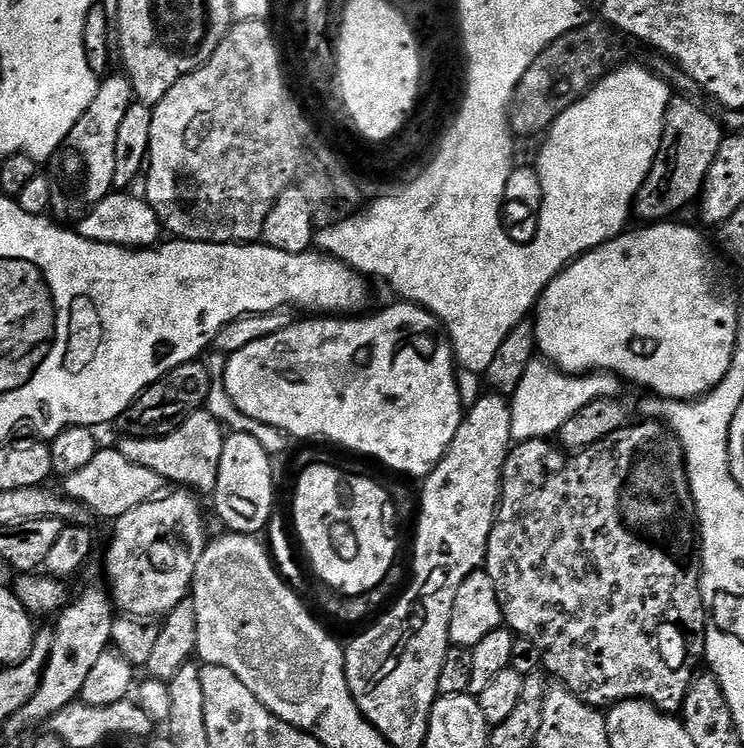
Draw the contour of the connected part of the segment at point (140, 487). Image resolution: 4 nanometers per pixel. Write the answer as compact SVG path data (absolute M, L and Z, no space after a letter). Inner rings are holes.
M105 447L78 474L63 477L62 491L72 500L85 504L97 517L105 516L109 522L119 520L122 514L130 514L138 506L148 500L155 500L165 491L166 482L154 470L146 470L146 466L138 466L138 462L130 462L126 454L115 447Z

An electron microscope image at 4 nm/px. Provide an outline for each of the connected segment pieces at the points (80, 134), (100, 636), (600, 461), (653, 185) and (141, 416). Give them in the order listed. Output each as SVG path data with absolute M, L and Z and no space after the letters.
M109 74L99 81L94 102L78 118L74 130L64 139L64 145L47 165L46 175L52 195L51 215L57 221L79 221L80 217L102 202L113 191L114 182L114 142L118 142L118 125L126 115L126 110L134 103L132 83L127 75Z
M88 588L77 596L75 593L74 598L69 599L60 609L55 620L54 646L48 665L44 668L38 694L34 694L34 698L30 698L30 702L26 702L26 706L22 706L18 714L10 717L6 725L7 731L24 732L35 724L43 725L51 720L54 714L58 714L58 710L77 703L82 686L86 686L90 670L94 670L98 658L102 658L102 654L109 651L116 616L112 597L105 589L103 592L100 588Z
M653 418L645 424L629 423L585 452L575 454L561 450L547 439L519 441L504 463L500 508L496 511L496 525L490 534L486 571L494 582L494 590L498 590L504 624L516 636L530 638L530 642L538 646L544 659L543 667L549 673L556 672L560 679L557 681L578 699L601 710L621 704L623 700L646 700L665 714L676 714L683 709L688 688L697 671L696 663L701 663L704 655L706 613L700 593L700 533L680 439L659 419Z
M673 95L668 101L668 117L664 120L664 133L660 143L660 153L654 158L650 174L636 195L635 215L641 216L644 222L668 222L675 212L680 212L688 203L695 201L700 195L700 187L704 184L706 174L710 170L710 162L714 162L714 154L718 154L718 146L722 146L726 132L721 121L716 120L700 104L687 100L684 96Z
M192 360L167 372L158 382L154 382L130 405L120 417L119 427L125 428L128 436L163 436L165 432L181 424L187 416L201 411L207 405L213 373L208 372L204 362Z

